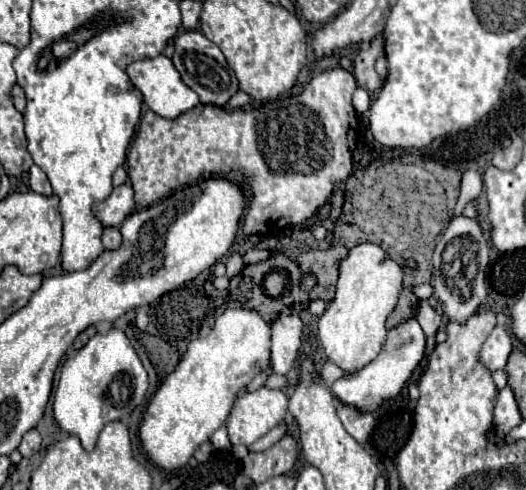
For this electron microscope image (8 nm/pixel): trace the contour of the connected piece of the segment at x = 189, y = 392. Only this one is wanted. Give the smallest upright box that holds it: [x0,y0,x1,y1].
[139,309,271,473]

